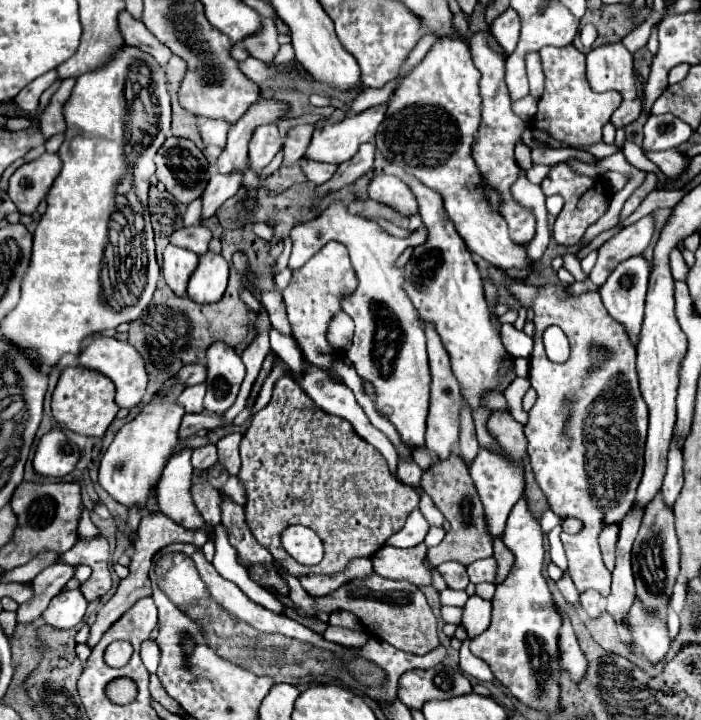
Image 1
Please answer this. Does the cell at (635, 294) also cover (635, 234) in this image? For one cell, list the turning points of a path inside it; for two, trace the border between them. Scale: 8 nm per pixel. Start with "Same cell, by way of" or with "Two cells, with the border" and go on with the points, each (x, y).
Two cells, with the border (599, 288), (605, 285), (606, 279), (609, 279), (609, 276), (617, 269), (621, 262), (625, 262), (626, 259), (632, 258), (634, 255), (642, 255)

